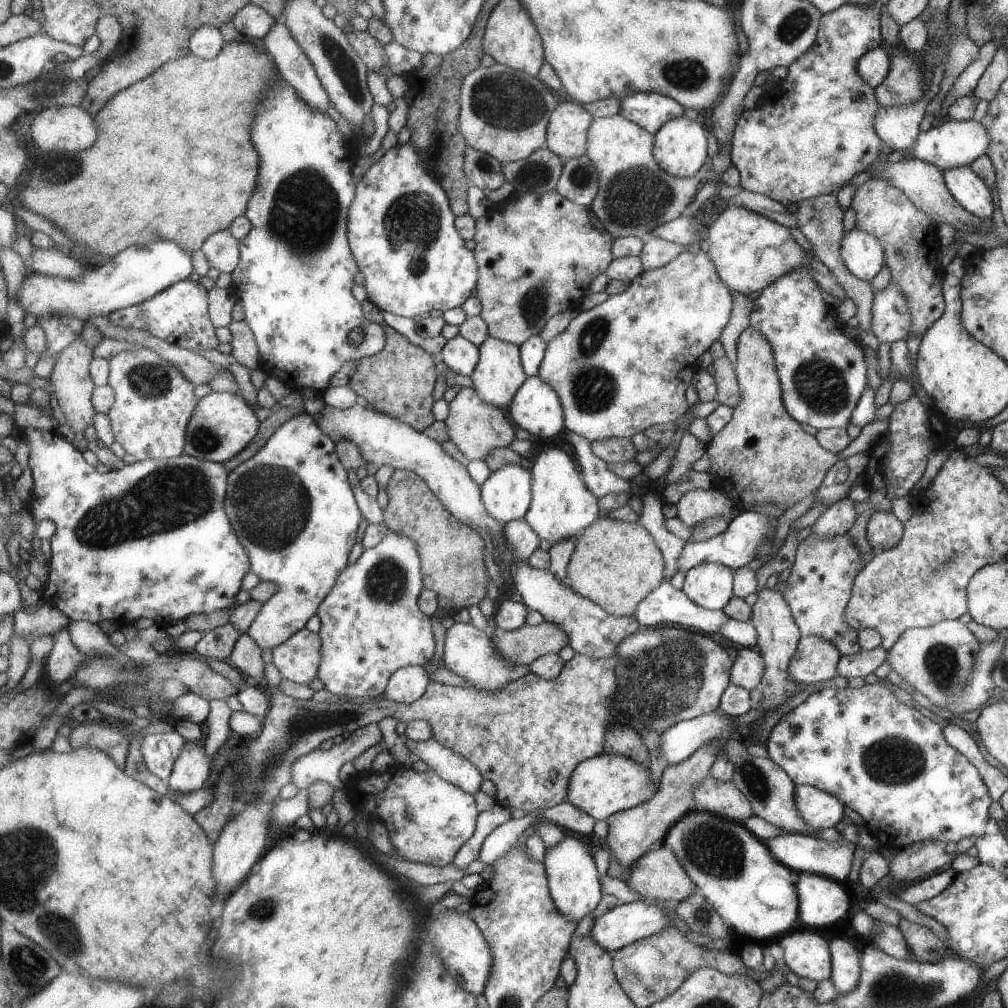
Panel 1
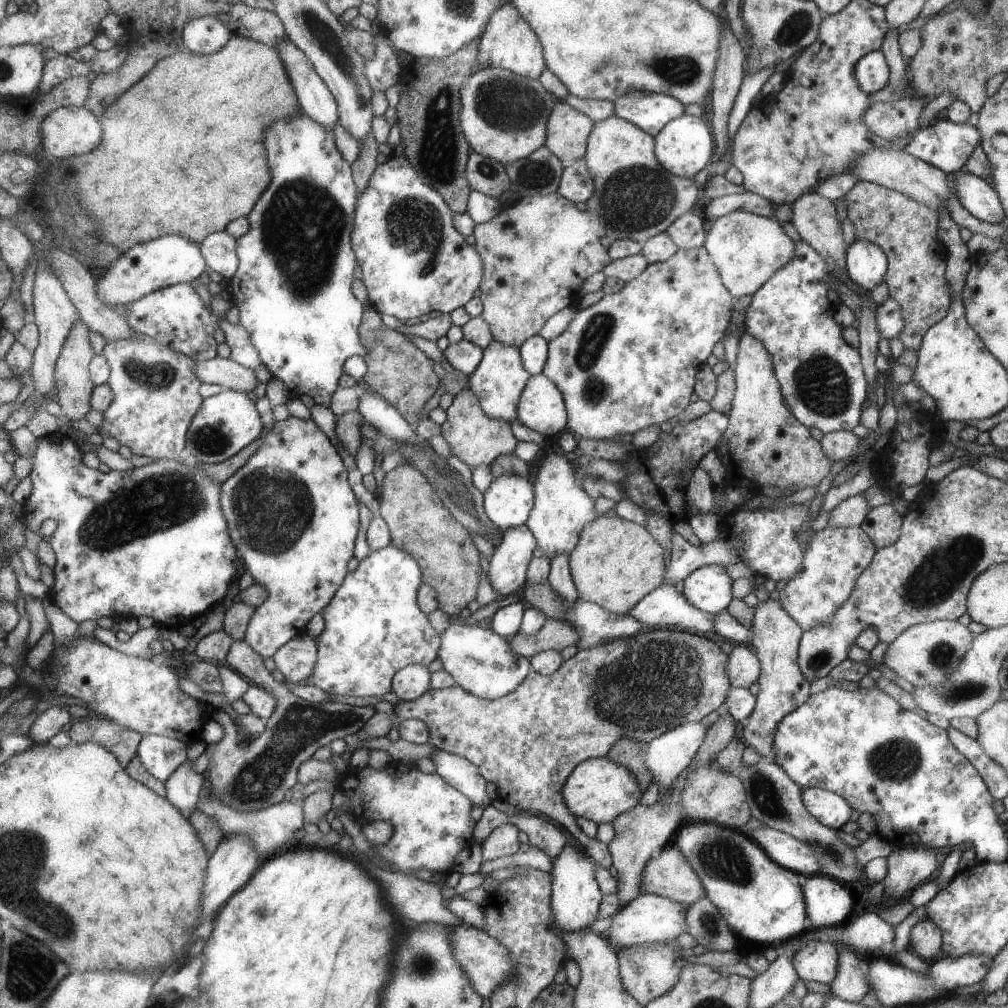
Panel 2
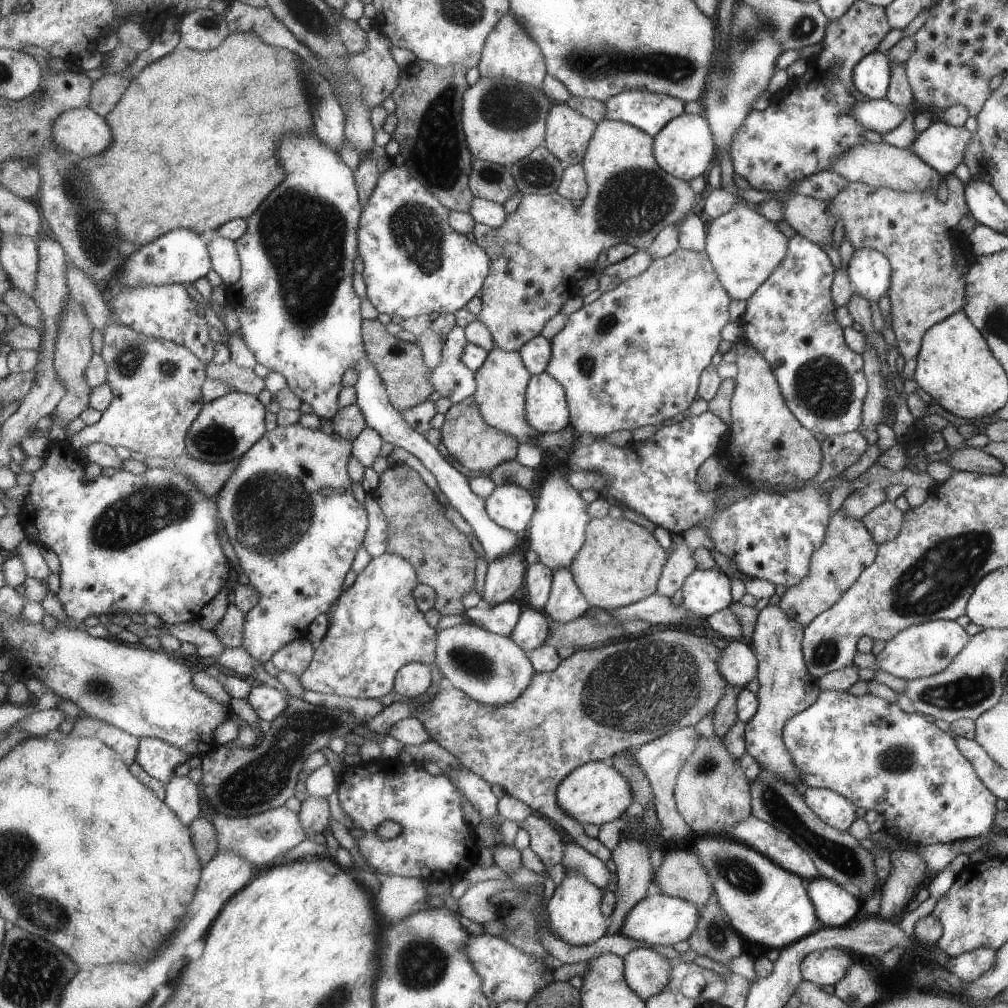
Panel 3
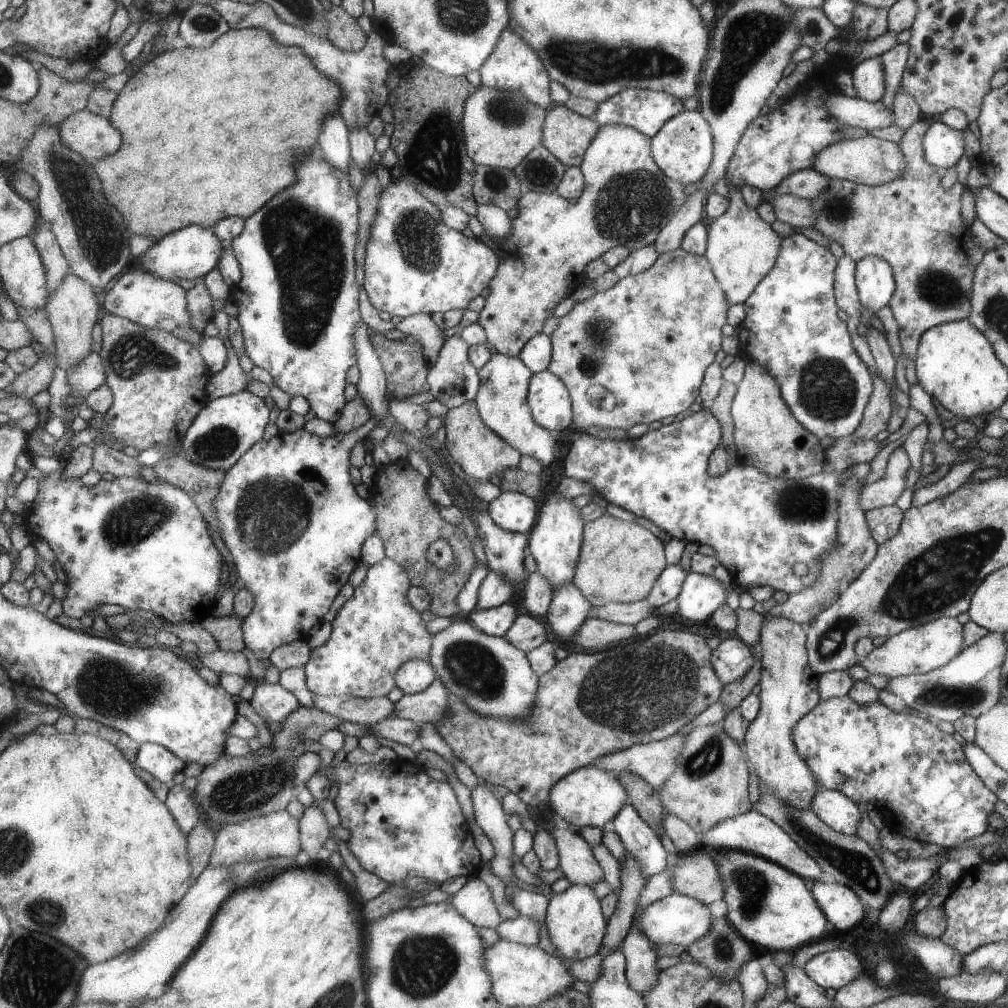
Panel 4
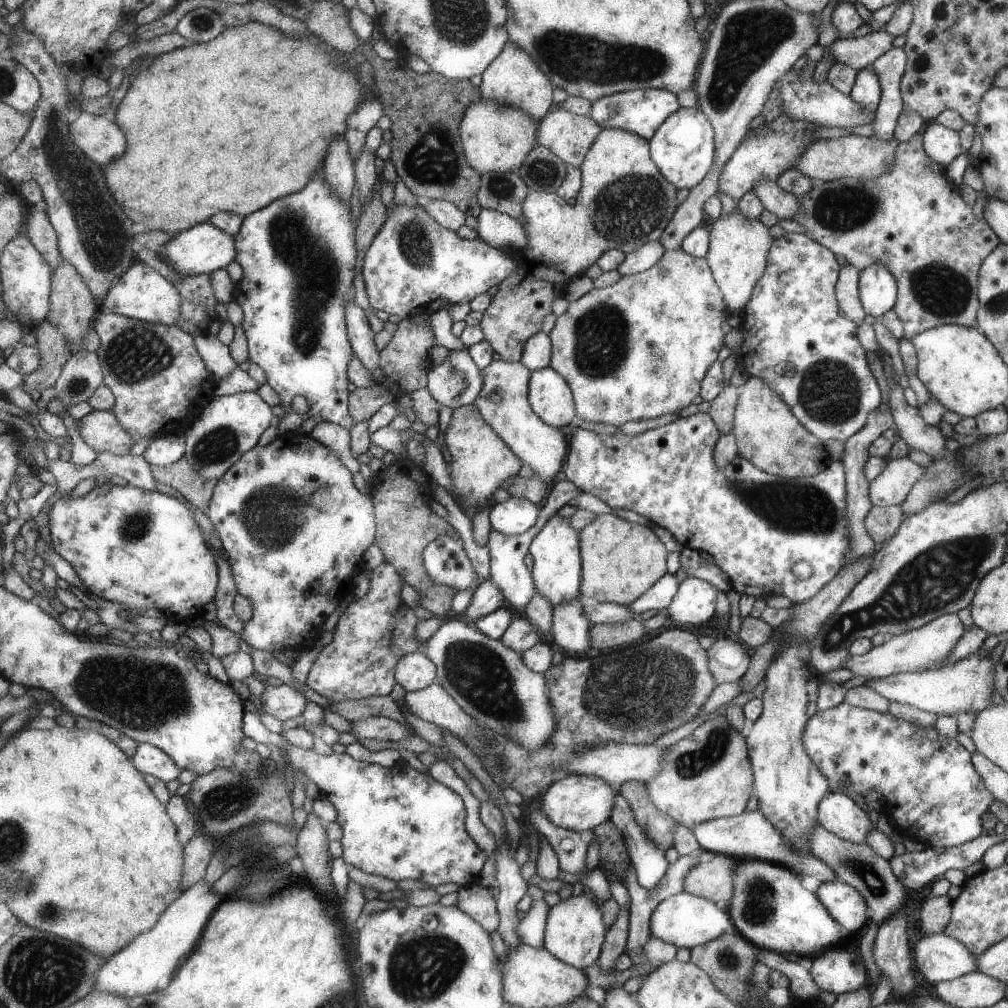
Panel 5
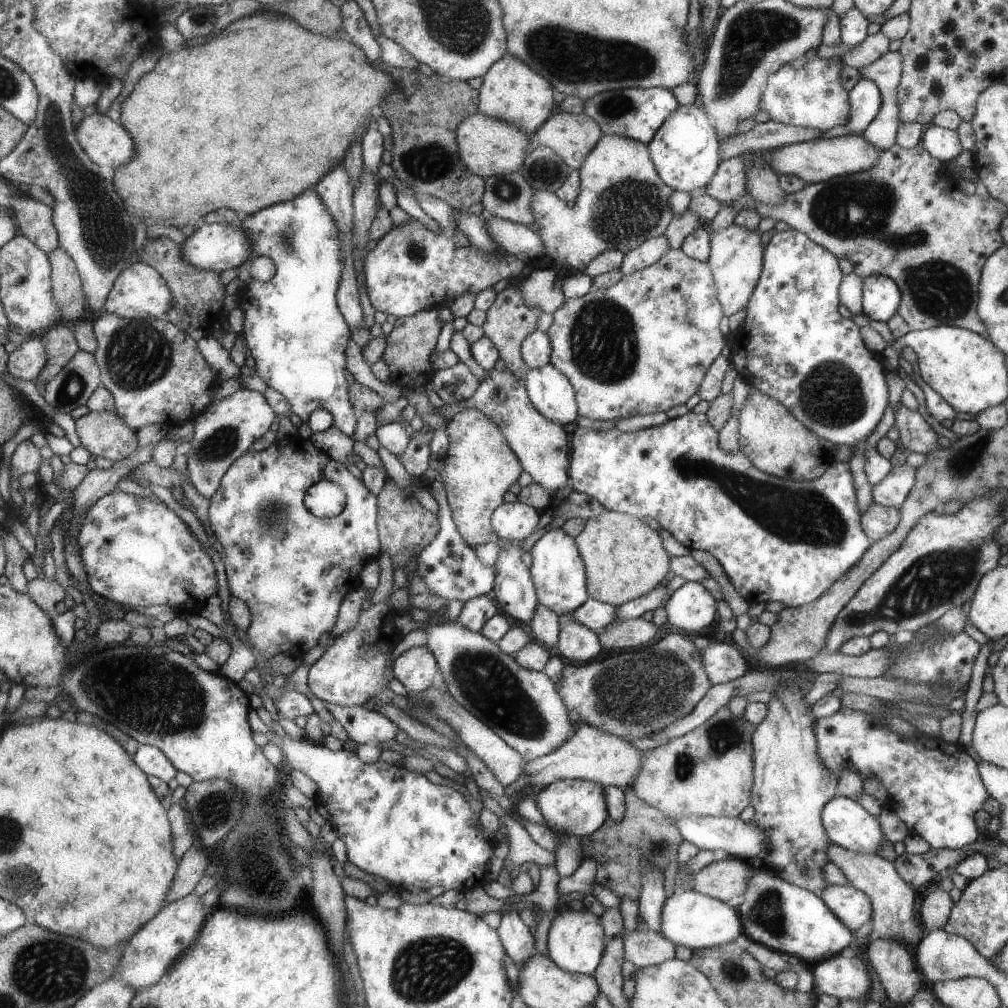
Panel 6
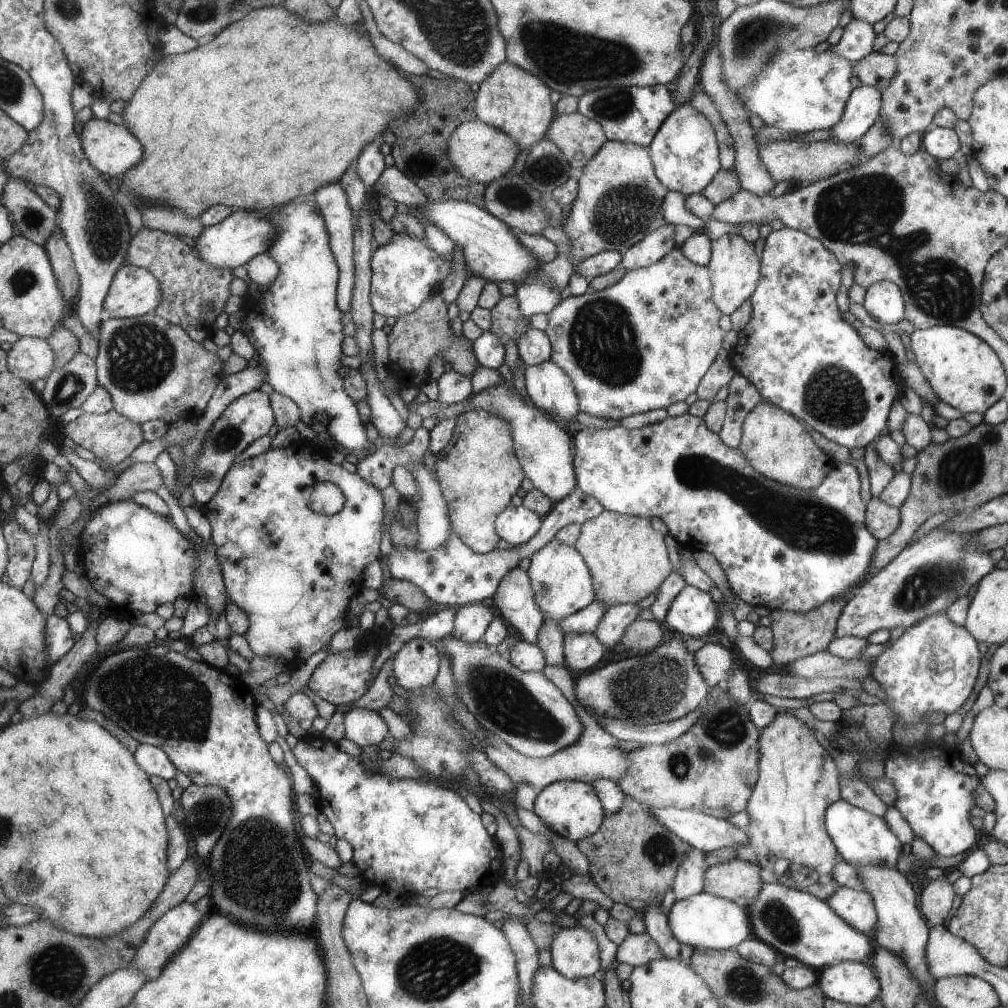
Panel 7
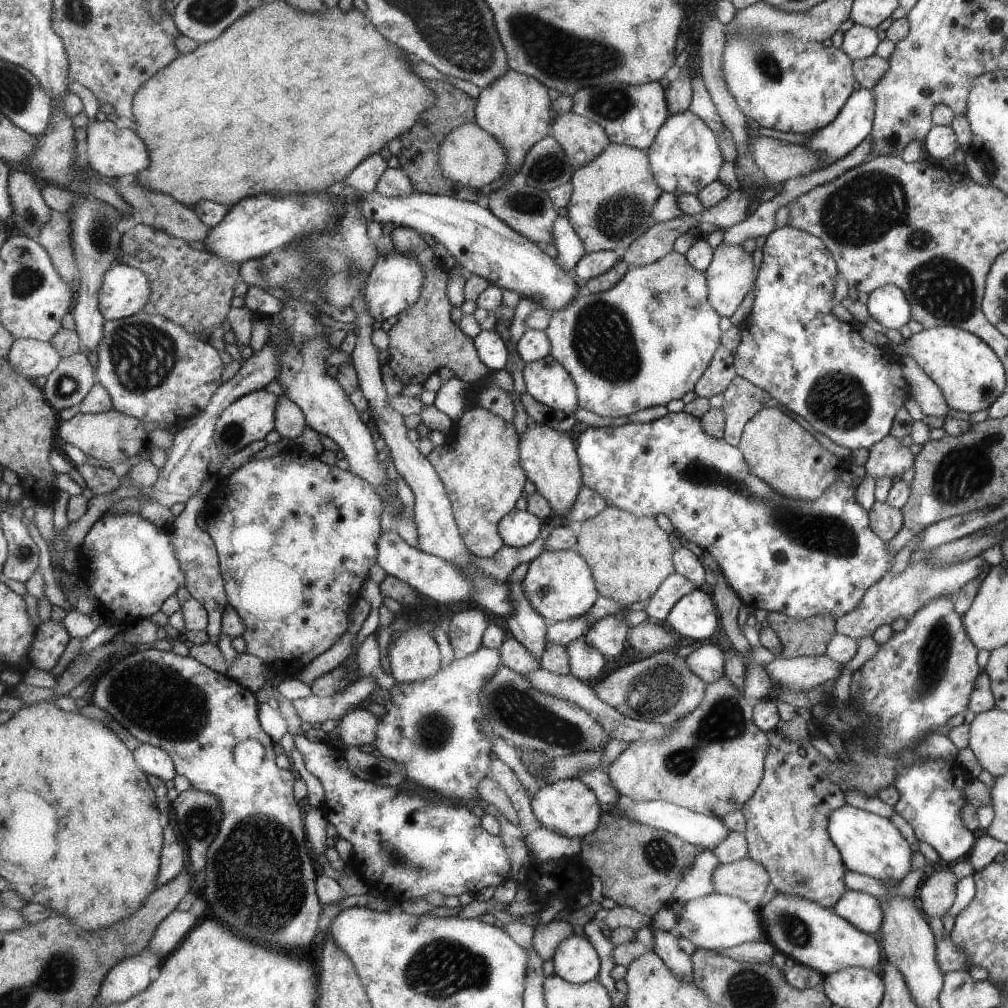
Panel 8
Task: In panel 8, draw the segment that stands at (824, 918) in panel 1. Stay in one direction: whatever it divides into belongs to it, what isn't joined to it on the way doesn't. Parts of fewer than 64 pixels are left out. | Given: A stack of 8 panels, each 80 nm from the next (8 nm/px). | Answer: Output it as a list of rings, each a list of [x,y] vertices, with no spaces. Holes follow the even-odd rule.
[[[845,889],[831,909],[864,933],[877,932],[883,922],[883,908],[879,900],[869,893]]]

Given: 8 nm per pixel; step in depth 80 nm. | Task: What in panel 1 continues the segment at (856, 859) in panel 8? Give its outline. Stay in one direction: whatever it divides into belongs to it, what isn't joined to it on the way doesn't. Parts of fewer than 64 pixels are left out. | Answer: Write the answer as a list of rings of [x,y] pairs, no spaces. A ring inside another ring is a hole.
[[[796,785],[793,800],[799,816],[808,827],[829,828],[841,820],[843,806],[832,793],[809,785]]]

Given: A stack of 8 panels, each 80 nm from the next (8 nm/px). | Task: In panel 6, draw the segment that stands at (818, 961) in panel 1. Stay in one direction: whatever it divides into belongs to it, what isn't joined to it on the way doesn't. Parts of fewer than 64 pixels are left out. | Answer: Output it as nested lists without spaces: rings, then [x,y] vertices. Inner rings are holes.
[[[837,953],[809,969],[817,993],[825,993],[839,1000],[861,998],[869,990],[869,972],[857,956],[845,958]]]

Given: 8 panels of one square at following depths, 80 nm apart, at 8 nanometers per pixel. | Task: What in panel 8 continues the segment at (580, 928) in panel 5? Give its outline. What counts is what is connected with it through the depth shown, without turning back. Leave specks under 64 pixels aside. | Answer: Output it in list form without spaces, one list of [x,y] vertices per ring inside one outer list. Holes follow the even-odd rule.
[[[571,933],[566,936],[553,951],[551,958],[555,975],[570,983],[581,984],[597,977],[599,958],[593,946]]]

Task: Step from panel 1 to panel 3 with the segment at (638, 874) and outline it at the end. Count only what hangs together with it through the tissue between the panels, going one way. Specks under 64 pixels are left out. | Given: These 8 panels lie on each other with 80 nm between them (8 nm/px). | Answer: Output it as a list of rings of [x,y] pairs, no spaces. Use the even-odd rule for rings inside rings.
[[[684,847],[672,849],[664,851],[662,858],[662,862],[652,872],[652,884],[658,889],[659,893],[686,900],[698,908],[709,902],[716,902],[710,878],[693,851]]]

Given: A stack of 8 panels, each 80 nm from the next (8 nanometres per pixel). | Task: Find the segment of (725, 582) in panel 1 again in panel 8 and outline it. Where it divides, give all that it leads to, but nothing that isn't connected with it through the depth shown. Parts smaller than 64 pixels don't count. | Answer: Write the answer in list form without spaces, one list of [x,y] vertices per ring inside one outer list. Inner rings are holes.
[[[695,587],[677,600],[664,619],[683,641],[708,642],[709,636],[717,628],[715,612],[716,607],[708,589]]]

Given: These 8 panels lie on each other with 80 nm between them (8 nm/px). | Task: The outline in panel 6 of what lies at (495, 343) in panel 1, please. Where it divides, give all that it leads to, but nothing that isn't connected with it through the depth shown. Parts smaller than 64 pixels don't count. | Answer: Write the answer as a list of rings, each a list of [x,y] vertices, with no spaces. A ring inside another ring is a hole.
[[[508,367],[503,370],[494,368],[486,371],[486,374],[487,377],[482,380],[479,390],[470,399],[444,404],[444,409],[438,410],[438,413],[449,421],[465,409],[479,409],[484,412],[501,427],[521,464],[524,465],[524,470],[533,476],[534,482],[554,494],[566,485],[565,480],[567,480],[569,444],[565,432],[561,430],[562,426],[557,426],[556,422],[537,412],[536,404],[533,404],[528,395],[526,377],[519,378],[511,374]]]

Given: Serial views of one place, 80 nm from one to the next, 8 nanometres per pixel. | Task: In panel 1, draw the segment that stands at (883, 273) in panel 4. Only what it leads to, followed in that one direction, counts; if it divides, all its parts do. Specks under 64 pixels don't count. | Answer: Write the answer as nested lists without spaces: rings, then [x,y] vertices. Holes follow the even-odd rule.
[[[855,226],[842,234],[840,255],[847,270],[864,281],[870,281],[884,264],[884,248],[880,241]]]

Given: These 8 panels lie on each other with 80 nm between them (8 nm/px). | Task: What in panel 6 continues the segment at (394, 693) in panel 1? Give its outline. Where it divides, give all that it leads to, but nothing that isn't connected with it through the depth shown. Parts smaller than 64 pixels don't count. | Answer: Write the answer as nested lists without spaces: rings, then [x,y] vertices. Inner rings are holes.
[[[425,644],[401,653],[393,665],[394,678],[412,693],[422,693],[438,683],[440,666],[437,657]]]

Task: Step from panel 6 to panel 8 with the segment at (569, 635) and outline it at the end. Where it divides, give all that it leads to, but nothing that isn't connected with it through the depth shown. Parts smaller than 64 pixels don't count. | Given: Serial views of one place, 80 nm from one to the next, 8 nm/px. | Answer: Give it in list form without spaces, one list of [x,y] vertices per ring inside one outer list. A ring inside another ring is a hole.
[[[578,636],[566,644],[570,674],[581,682],[593,684],[601,676],[604,656],[591,646],[584,636]]]

